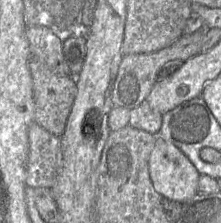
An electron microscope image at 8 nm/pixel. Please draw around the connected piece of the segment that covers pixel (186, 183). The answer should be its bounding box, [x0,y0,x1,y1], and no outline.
[149,136,200,204]

